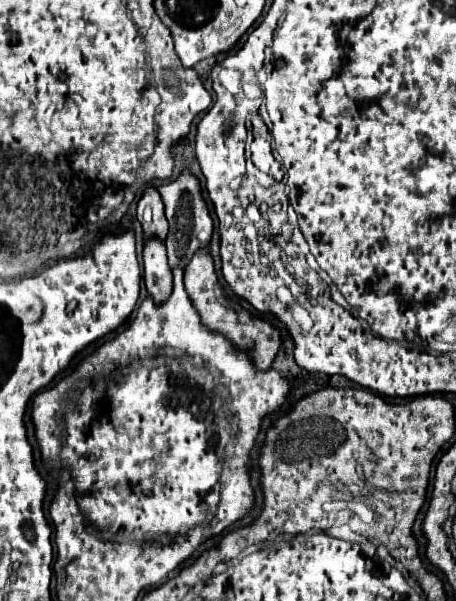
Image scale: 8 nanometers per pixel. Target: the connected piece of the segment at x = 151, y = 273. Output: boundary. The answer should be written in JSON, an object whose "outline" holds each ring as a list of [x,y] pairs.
{"outline":[[[151,239],[143,249],[145,261],[145,285],[149,295],[157,303],[165,303],[169,291],[173,291],[173,275],[167,265],[167,251],[159,239]]]}

